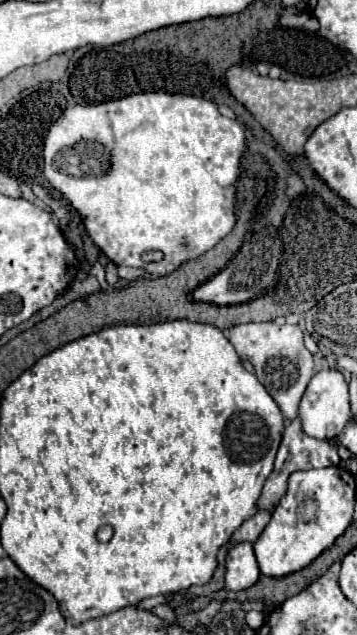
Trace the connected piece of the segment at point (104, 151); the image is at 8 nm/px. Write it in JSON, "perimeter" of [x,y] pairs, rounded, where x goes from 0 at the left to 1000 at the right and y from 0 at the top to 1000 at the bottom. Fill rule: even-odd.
{"perimeter":[[[384,146],[361,150],[345,156],[277,162],[277,165],[210,165],[193,169],[171,178],[171,184],[148,194],[126,216],[126,266],[120,276],[126,282],[171,301],[171,307],[199,320],[204,329],[227,339],[244,367],[266,380],[266,386],[322,414],[322,417],[356,417],[356,420],[401,420],[417,433],[457,436],[501,424],[513,414],[541,411],[563,405],[574,395],[585,395],[597,386],[608,386],[625,373],[647,367],[647,361],[664,351],[664,282],[675,272],[675,247],[692,235],[686,209],[681,200],[669,197],[661,181],[650,172],[622,167],[622,172],[597,159],[563,156],[563,153],[535,153],[535,150],[473,150],[473,146]],[[412,395],[457,395],[462,408],[451,414],[406,414],[395,408],[401,398]]]}

